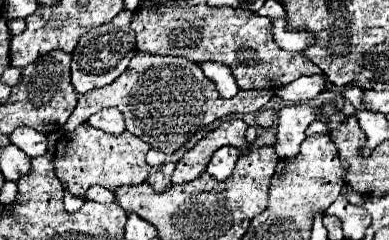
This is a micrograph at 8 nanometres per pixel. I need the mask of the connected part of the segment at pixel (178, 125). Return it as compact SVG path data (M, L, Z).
M139 51L131 59L129 69L111 85L79 95L77 107L71 113L69 121L63 125L63 131L71 133L77 125L87 123L87 119L93 113L105 107L117 107L125 115L129 133L137 135L153 149L161 149L163 153L175 153L191 135L195 135L215 119L233 113L237 115L255 113L261 107L265 107L271 101L271 97L273 97L271 89L255 89L255 91L239 91L233 99L223 99L219 97L215 83L203 75L197 63L191 63L183 57L151 55Z

